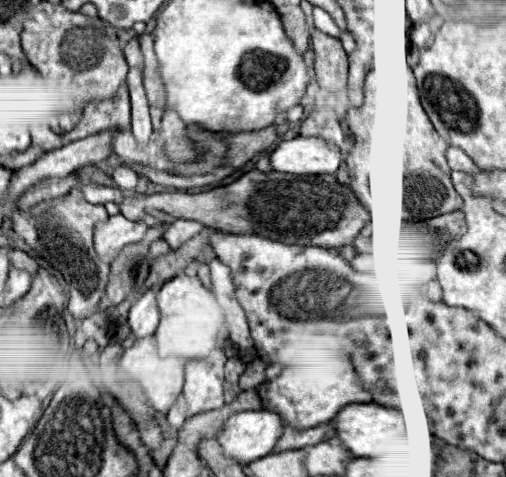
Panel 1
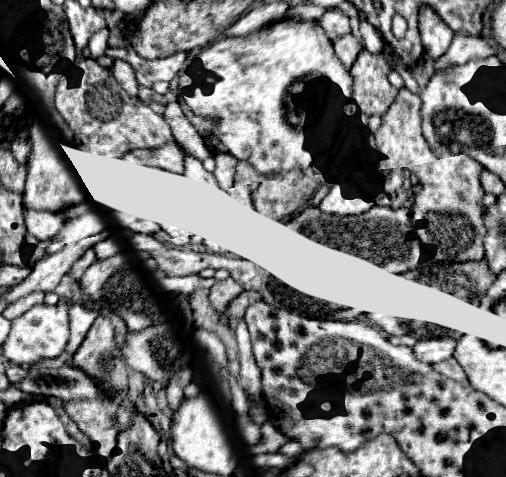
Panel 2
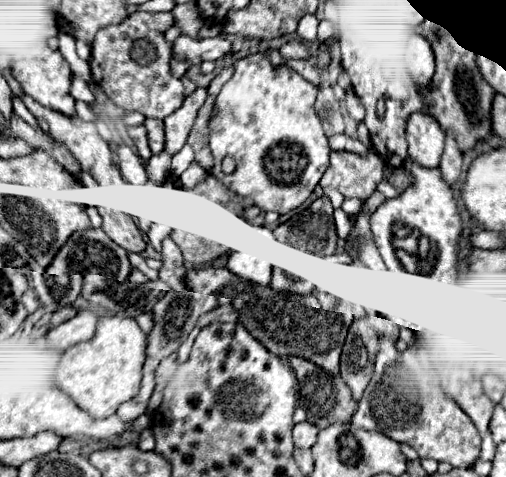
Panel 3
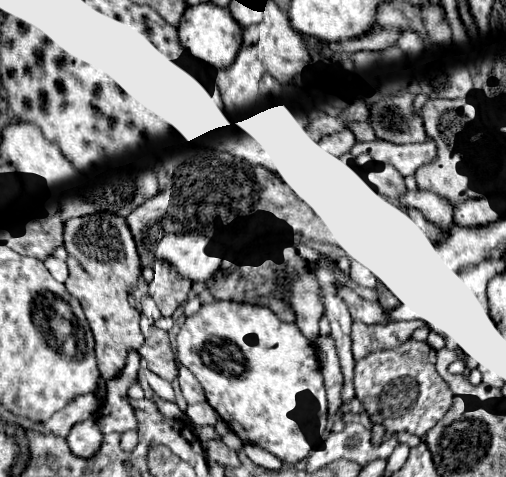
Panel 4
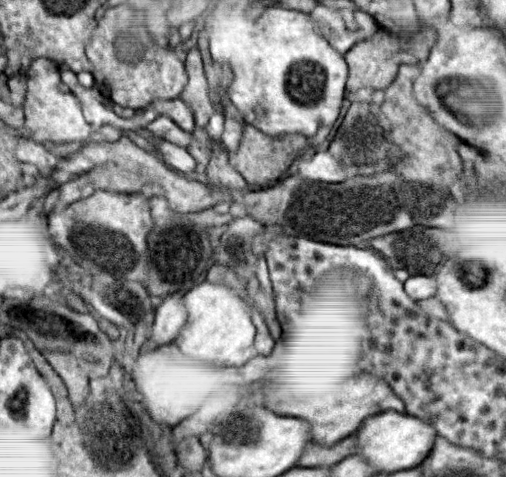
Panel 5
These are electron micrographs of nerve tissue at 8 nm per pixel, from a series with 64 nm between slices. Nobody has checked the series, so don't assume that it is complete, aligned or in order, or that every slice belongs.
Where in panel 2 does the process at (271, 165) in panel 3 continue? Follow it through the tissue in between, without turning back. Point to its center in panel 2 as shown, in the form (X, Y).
(277, 103)

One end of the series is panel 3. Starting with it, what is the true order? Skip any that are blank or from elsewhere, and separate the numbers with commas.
3, 5, 2, 4, 1

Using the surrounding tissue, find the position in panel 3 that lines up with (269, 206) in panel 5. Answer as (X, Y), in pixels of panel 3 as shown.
(192, 285)

